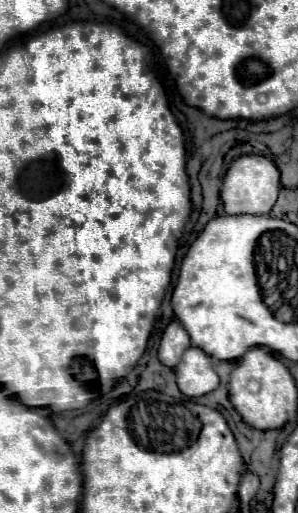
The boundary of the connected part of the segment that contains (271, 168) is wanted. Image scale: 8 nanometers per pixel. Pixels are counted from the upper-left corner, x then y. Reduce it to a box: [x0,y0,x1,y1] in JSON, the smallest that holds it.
[221,155,279,215]

